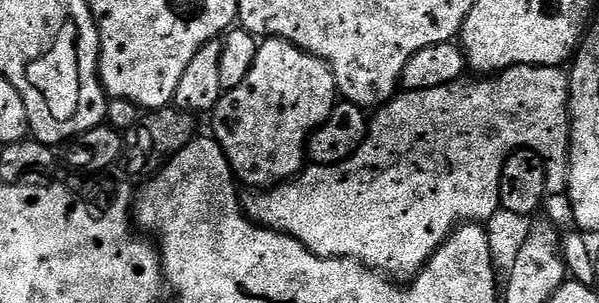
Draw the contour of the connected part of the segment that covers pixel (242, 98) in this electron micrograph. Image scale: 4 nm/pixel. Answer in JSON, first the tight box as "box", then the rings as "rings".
{"box":[210,38,336,190],"rings":[[[267,38],[260,43],[257,58],[253,58],[253,66],[249,74],[245,74],[245,82],[224,92],[211,109],[210,135],[221,146],[240,185],[248,184],[251,190],[266,190],[276,184],[286,184],[303,171],[307,141],[331,117],[336,103],[335,76],[326,62],[288,40]]]}

